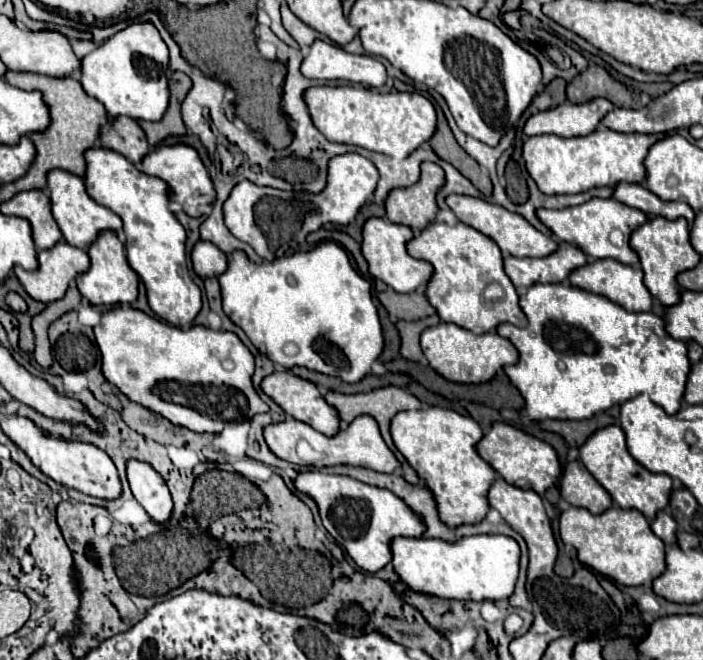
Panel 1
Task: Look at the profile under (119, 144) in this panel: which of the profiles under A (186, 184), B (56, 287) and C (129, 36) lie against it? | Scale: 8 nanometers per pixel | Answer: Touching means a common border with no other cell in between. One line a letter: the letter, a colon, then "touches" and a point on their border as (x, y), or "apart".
A: touches (144, 156)
B: apart
C: touches (125, 116)

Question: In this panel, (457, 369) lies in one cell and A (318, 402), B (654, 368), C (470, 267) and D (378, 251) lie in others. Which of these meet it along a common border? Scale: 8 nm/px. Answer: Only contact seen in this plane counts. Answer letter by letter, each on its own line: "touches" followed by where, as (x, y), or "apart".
A: apart
B: touches (513, 346)
C: touches (467, 328)
D: apart

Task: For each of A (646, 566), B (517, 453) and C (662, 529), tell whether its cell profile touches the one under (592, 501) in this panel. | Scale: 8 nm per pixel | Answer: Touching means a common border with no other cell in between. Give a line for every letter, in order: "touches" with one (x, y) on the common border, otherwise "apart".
A: touches (589, 510)
B: touches (560, 475)
C: apart

